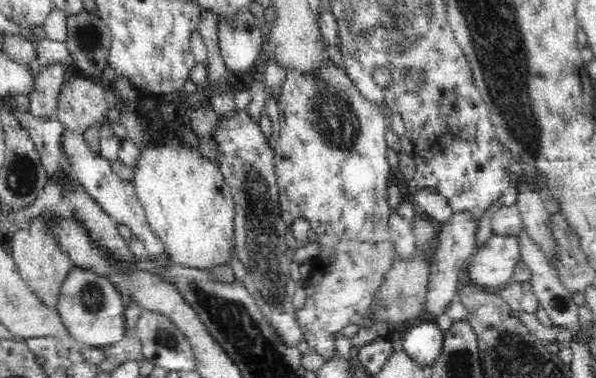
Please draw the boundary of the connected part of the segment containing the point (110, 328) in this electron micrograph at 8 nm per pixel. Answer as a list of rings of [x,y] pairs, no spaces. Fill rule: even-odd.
[[[73,267],[60,292],[57,309],[68,327],[69,336],[79,344],[108,350],[130,335],[126,328],[126,303],[109,280]]]

